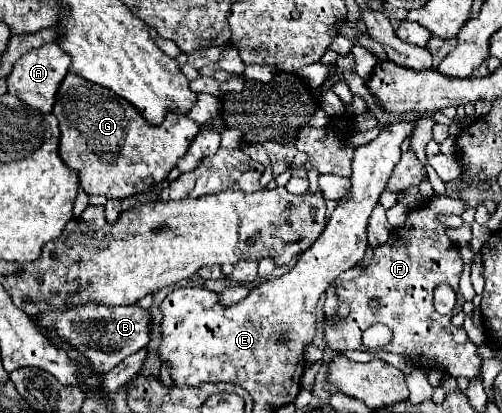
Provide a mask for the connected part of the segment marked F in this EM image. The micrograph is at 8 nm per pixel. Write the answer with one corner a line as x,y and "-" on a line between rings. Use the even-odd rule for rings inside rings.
430,197
424,205
412,209
408,213
408,225
394,231
392,239
378,249
374,249
374,259
366,267
366,275
358,279
336,285
338,301
346,301
350,305
348,317
340,319
338,313
334,317
324,319
324,341
330,349
344,353
348,349
366,351
362,345
362,333
374,325
382,323
392,329
394,337
384,347
384,351
398,353
408,363
416,363
420,369
438,369
452,377
476,377
480,373
480,359
476,353
476,345
466,335
464,327
452,325
452,315
440,315
434,309
434,289
440,283
448,283
456,293
454,313
462,311
464,297
458,289
458,281
464,269
460,259
458,245
452,243
446,235
446,227
440,223
440,215
462,215
466,211
466,203
452,197
-
370,301
378,301
376,307
370,307

